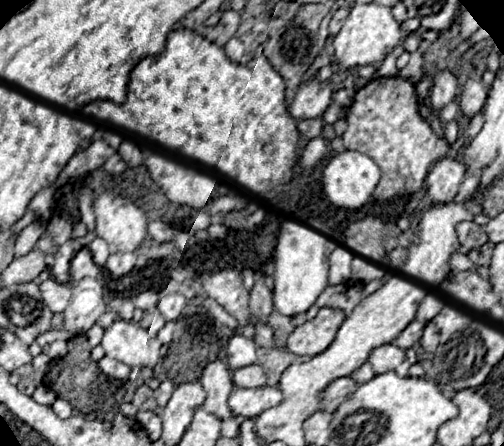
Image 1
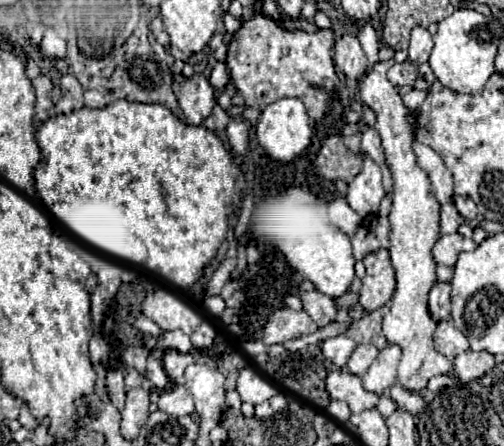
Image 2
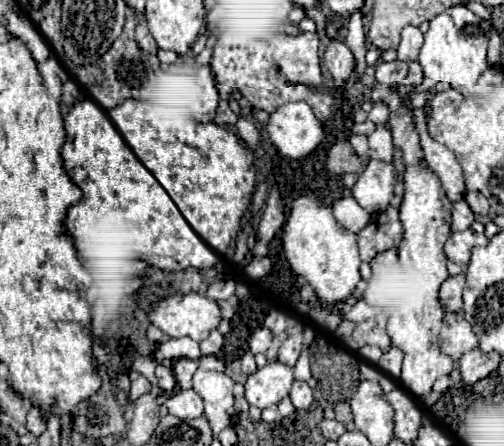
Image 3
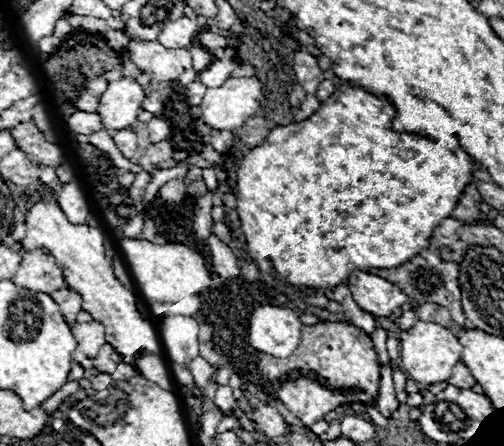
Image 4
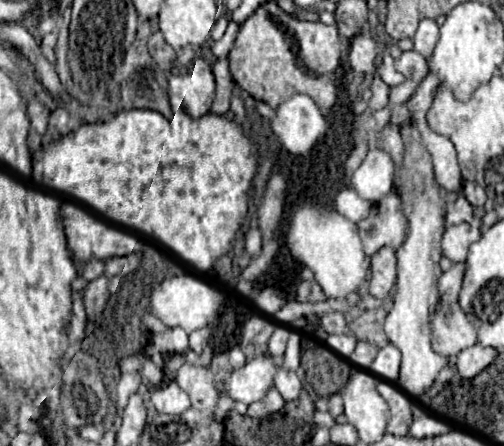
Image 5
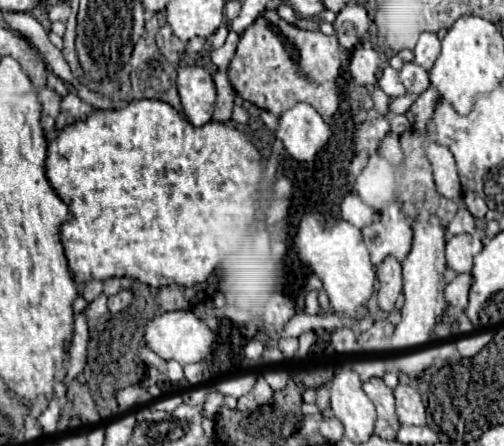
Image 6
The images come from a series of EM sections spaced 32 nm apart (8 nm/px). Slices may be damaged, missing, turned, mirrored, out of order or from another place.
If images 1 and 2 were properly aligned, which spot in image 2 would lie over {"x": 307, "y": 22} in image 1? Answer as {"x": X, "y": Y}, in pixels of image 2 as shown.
{"x": 139, "y": 50}

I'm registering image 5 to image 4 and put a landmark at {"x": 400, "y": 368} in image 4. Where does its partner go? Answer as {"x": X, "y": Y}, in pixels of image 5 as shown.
{"x": 226, "y": 10}

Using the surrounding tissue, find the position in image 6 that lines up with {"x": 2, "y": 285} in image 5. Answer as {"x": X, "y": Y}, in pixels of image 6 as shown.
{"x": 5, "y": 304}

